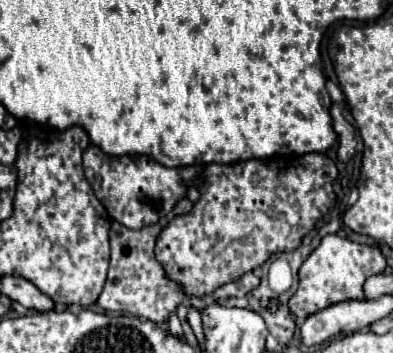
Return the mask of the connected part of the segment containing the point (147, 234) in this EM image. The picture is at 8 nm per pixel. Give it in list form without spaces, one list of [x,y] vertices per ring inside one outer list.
[[[185,197],[185,199],[181,199],[175,205],[175,209],[165,219],[161,219],[155,225],[143,227],[139,231],[127,229],[121,223],[113,221],[111,233],[109,233],[109,237],[111,237],[111,267],[109,267],[105,289],[99,295],[99,299],[97,299],[99,307],[111,309],[111,311],[121,311],[121,313],[133,313],[133,315],[151,319],[155,323],[161,323],[161,321],[165,321],[169,317],[169,313],[175,311],[175,307],[179,303],[183,303],[187,307],[195,305],[201,311],[205,305],[215,303],[221,297],[243,297],[243,295],[247,295],[251,289],[255,289],[259,285],[259,277],[253,271],[247,271],[245,275],[241,275],[241,277],[237,277],[237,279],[217,287],[211,295],[197,297],[197,295],[187,295],[183,291],[181,283],[177,283],[177,281],[173,281],[173,279],[169,279],[165,275],[165,269],[161,267],[161,263],[157,263],[157,257],[153,255],[155,243],[157,243],[157,235],[161,235],[161,231],[165,229],[165,223],[169,223],[169,219],[189,213],[191,207],[193,207],[193,203]]]

